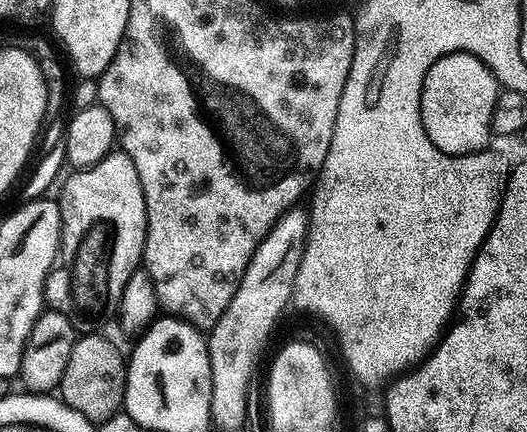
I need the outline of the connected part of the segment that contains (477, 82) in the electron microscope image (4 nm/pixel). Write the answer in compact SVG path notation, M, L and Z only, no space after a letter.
M463 51L438 58L425 74L421 87L421 124L428 139L446 155L475 154L492 140L492 117L500 85L486 63Z

